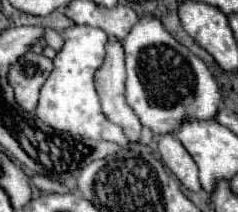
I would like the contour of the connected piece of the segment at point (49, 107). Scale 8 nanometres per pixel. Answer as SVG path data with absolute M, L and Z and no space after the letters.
M72 25L62 31L64 47L54 57L54 69L48 77L48 81L40 89L40 101L36 107L36 117L58 131L78 133L88 139L98 141L112 141L118 145L128 145L128 139L124 143L124 133L118 125L110 123L100 109L100 101L94 89L94 71L104 59L104 43L108 35L102 29L90 27L90 25Z

